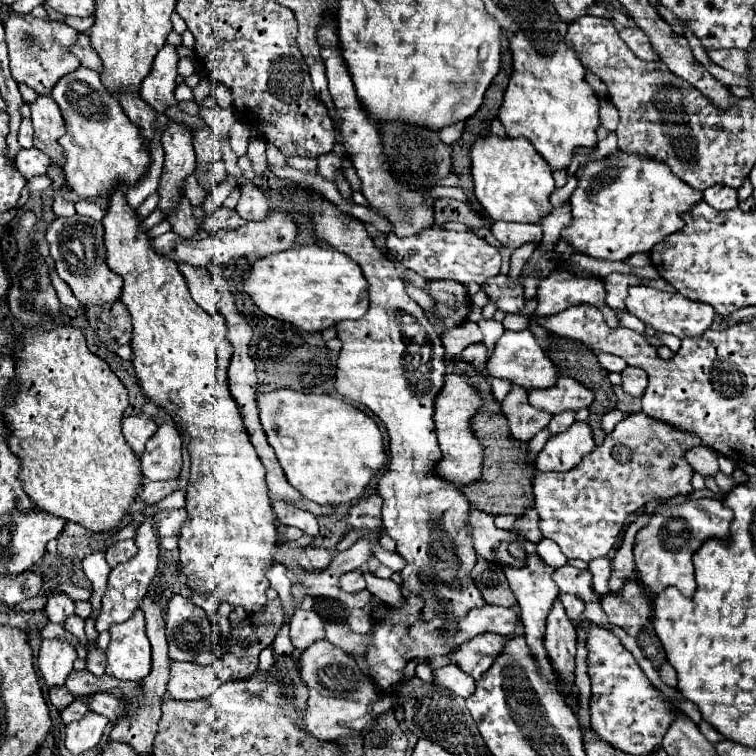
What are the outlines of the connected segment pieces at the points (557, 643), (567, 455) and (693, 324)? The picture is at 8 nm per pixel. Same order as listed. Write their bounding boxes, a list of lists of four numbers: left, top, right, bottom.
[[545,599,577,685],[537,421,595,471],[625,285,715,339]]

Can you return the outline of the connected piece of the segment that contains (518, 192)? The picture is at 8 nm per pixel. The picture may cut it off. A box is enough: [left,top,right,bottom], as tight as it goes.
[471,137,555,223]

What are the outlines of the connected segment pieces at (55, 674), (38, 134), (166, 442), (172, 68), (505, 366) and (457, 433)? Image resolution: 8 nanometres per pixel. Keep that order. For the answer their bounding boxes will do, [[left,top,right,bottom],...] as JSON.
[[37,639,77,687],[31,95,65,169],[141,423,183,481],[141,45,179,113],[485,329,557,387],[431,373,483,489]]

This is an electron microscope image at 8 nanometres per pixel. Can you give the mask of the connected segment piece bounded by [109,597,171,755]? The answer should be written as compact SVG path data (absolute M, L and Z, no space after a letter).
M145 597L141 603L141 609L145 611L147 617L147 637L151 641L151 649L153 649L153 669L151 673L143 679L143 695L137 697L127 697L133 703L133 711L131 715L127 715L127 719L119 719L119 723L113 727L109 741L119 741L119 743L127 743L135 749L137 755L149 755L151 747L153 747L153 739L155 739L155 731L157 731L157 723L161 719L161 701L165 697L167 691L167 679L169 679L169 655L167 655L167 639L165 639L165 621L161 615L161 609L149 599Z

